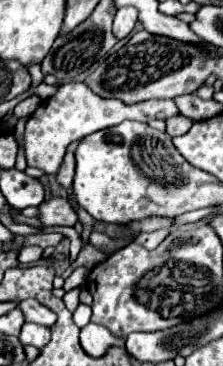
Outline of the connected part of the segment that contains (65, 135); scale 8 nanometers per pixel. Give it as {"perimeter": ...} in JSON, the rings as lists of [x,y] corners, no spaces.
{"perimeter":[[[64,83],[56,91],[56,95],[44,99],[42,105],[38,105],[38,109],[34,111],[34,115],[30,115],[26,121],[24,141],[22,141],[26,163],[28,163],[28,167],[38,167],[38,169],[46,171],[48,175],[56,175],[62,165],[64,153],[72,141],[78,141],[78,139],[92,135],[96,131],[102,131],[106,127],[120,125],[126,119],[140,121],[140,123],[148,123],[152,119],[166,121],[168,117],[172,117],[176,113],[178,113],[178,109],[176,109],[174,99],[150,99],[144,103],[124,105],[118,99],[98,97],[84,83]]]}

